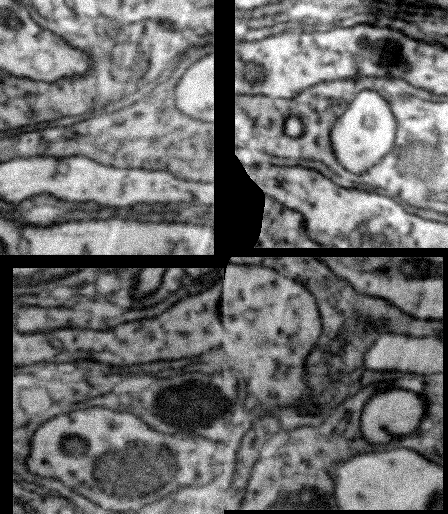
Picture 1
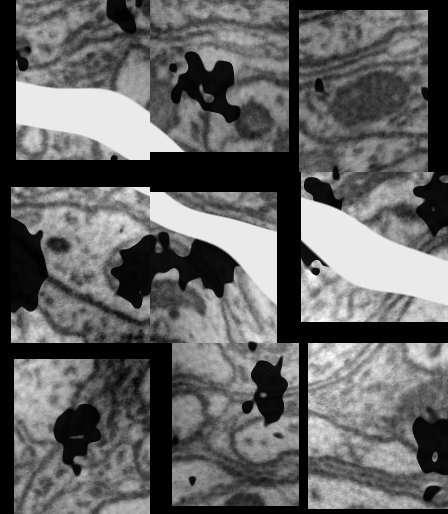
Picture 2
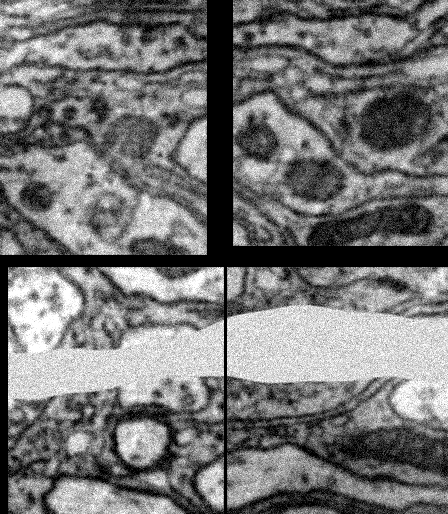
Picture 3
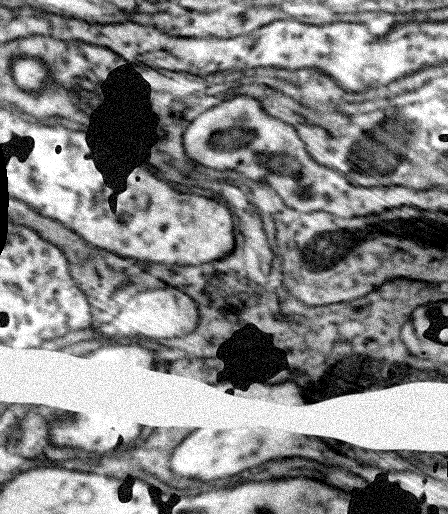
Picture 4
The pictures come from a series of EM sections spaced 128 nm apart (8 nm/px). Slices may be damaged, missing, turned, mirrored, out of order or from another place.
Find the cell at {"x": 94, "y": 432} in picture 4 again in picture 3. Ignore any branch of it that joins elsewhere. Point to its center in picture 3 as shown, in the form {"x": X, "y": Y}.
{"x": 137, "y": 443}

